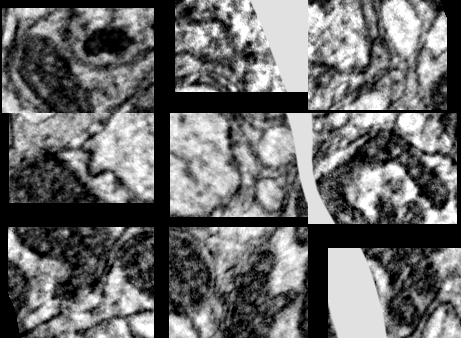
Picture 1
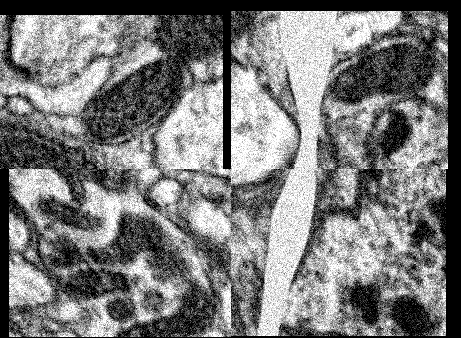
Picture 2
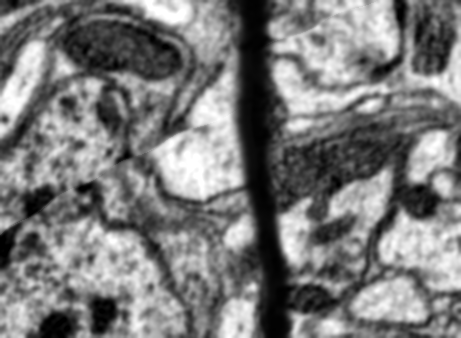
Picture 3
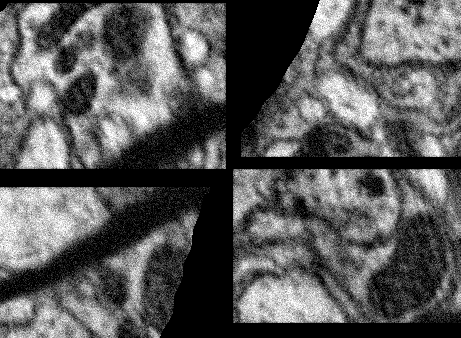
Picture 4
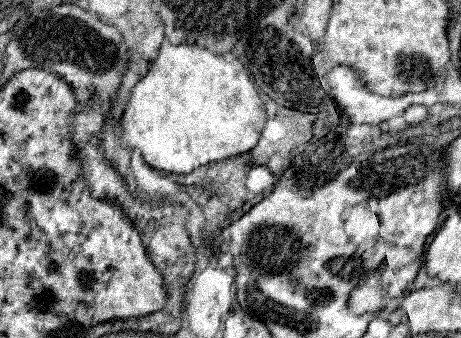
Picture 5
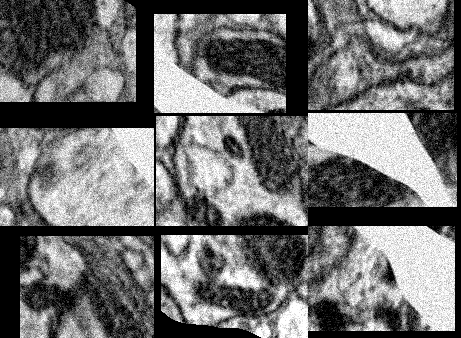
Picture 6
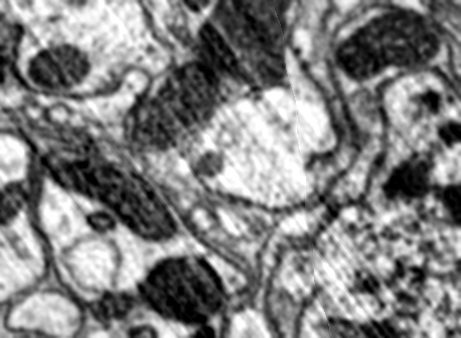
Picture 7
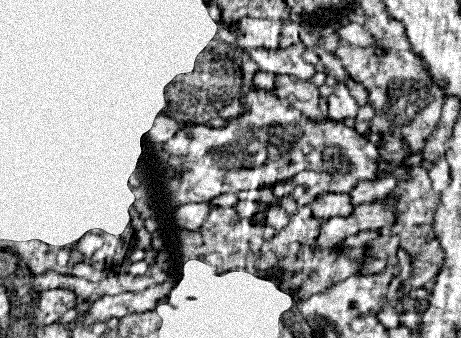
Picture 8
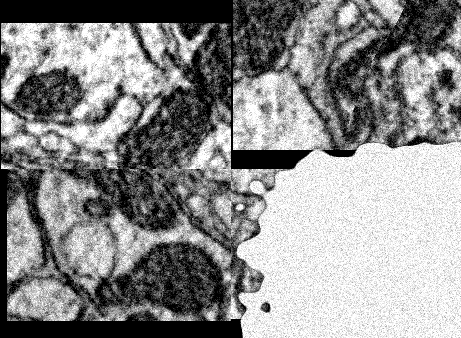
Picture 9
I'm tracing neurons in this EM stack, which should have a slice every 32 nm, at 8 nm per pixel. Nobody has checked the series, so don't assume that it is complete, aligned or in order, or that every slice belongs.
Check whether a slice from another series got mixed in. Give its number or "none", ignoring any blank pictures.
8

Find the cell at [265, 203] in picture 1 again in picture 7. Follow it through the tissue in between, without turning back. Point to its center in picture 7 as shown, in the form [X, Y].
[203, 221]

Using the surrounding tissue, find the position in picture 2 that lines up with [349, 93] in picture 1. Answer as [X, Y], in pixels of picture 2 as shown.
[231, 295]

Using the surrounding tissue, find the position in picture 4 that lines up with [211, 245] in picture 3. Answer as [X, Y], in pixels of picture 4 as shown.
[432, 123]

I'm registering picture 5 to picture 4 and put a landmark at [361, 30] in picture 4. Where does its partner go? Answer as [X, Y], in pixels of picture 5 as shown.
[144, 316]

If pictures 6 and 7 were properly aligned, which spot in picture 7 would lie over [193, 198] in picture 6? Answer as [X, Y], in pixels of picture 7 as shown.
[96, 301]

